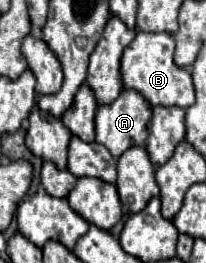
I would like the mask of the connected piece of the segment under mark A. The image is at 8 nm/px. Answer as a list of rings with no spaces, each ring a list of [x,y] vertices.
[[[122,90],[120,96],[110,106],[100,106],[96,112],[96,142],[104,144],[114,158],[120,158],[132,146],[144,146],[150,132],[152,108],[144,104],[144,98],[138,92]]]

